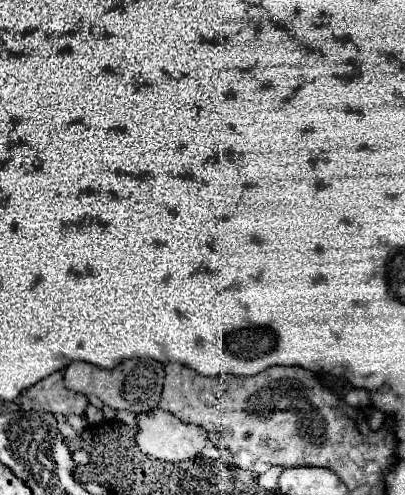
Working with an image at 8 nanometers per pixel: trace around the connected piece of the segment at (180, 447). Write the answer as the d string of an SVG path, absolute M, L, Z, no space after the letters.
M151 409L149 413L139 413L137 415L137 427L139 427L139 433L135 435L135 443L137 447L145 453L145 455L151 455L151 457L157 457L161 461L169 461L169 463L177 463L177 461L187 461L187 459L193 459L197 457L197 453L209 445L211 441L207 439L207 433L197 427L197 425L187 425L187 423L181 423L175 415L163 411L163 409Z

